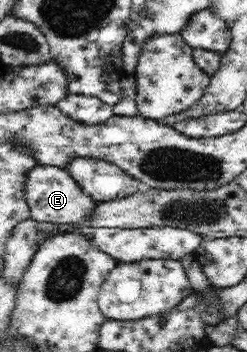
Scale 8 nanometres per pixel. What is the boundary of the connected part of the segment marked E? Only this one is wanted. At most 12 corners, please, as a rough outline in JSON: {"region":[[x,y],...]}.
{"region":[[38,165],[25,197],[38,223],[79,225],[96,201],[71,172]]}

